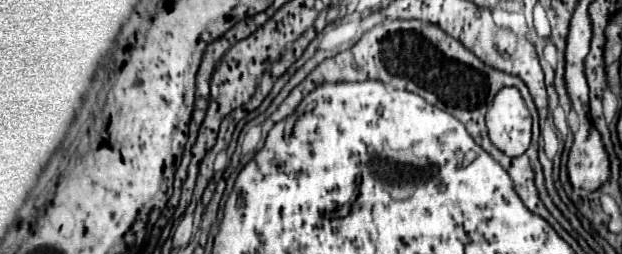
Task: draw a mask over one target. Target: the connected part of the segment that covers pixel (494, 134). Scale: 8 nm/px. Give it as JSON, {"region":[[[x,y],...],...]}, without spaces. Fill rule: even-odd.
{"region":[[[501,89],[488,108],[485,121],[489,139],[503,153],[519,157],[527,151],[531,141],[531,115],[525,109],[517,89]]]}

